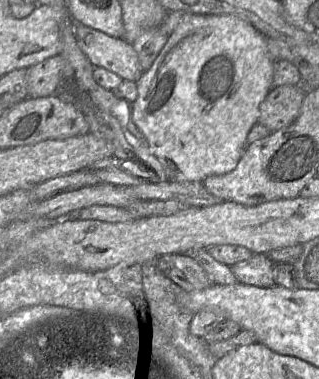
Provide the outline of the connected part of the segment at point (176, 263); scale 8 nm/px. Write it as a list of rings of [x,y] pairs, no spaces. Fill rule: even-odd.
[[[163,255],[156,260],[156,266],[187,292],[203,290],[213,284],[207,273],[190,255]]]

